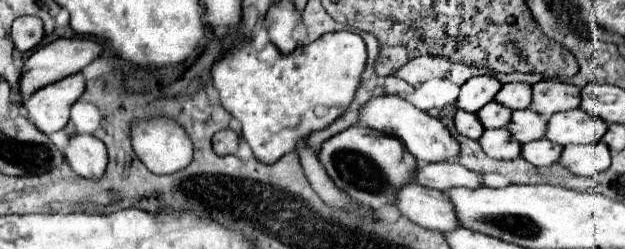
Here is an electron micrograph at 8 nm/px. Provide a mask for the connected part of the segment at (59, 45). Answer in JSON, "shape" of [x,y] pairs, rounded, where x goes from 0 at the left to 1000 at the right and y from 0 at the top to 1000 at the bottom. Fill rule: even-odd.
{"shape":[[[96,153],[96,161],[86,161],[83,177],[58,201],[35,265],[35,305],[32,305],[32,329],[29,329],[29,353],[32,353],[32,378],[35,394],[45,394],[48,378],[54,378],[58,361],[77,345],[77,337],[86,337],[106,305],[115,305],[122,289],[128,289],[134,265],[141,265],[147,241],[157,233],[163,185],[150,161],[106,161],[106,153]]]}

